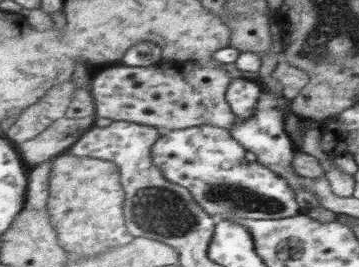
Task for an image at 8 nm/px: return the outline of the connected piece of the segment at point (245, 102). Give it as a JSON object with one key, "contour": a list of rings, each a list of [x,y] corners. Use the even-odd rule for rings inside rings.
{"contour":[[[233,78],[227,89],[227,102],[240,118],[249,118],[256,111],[264,86],[248,78]]]}

